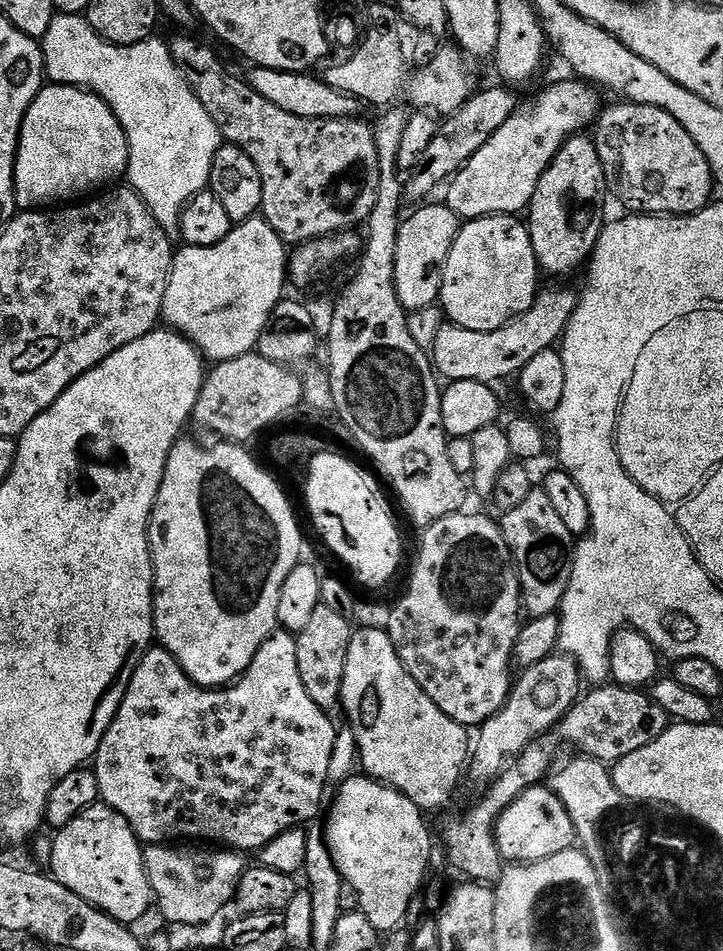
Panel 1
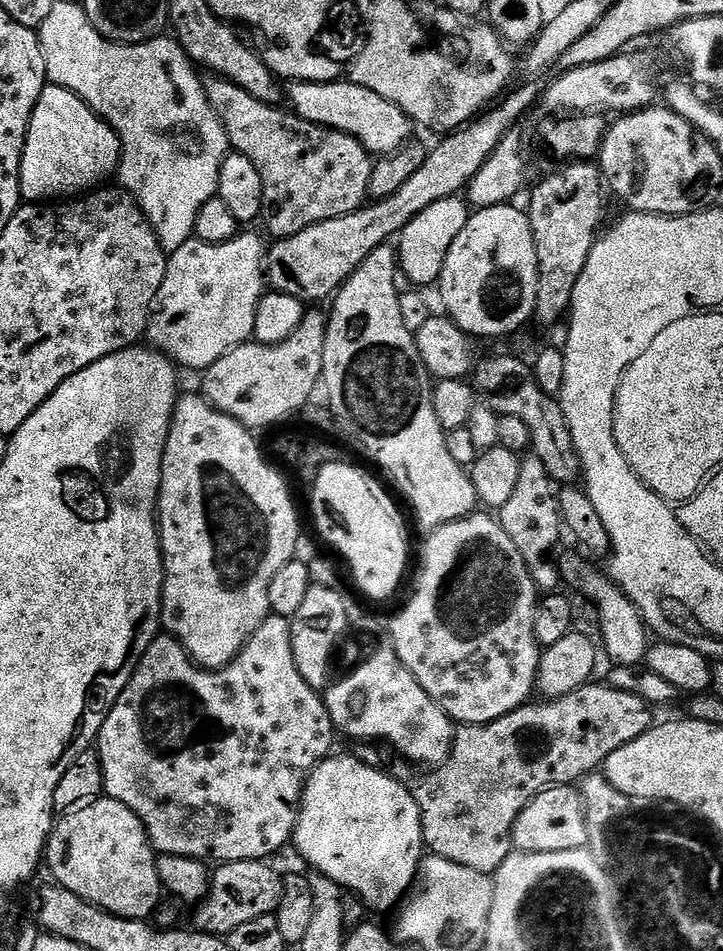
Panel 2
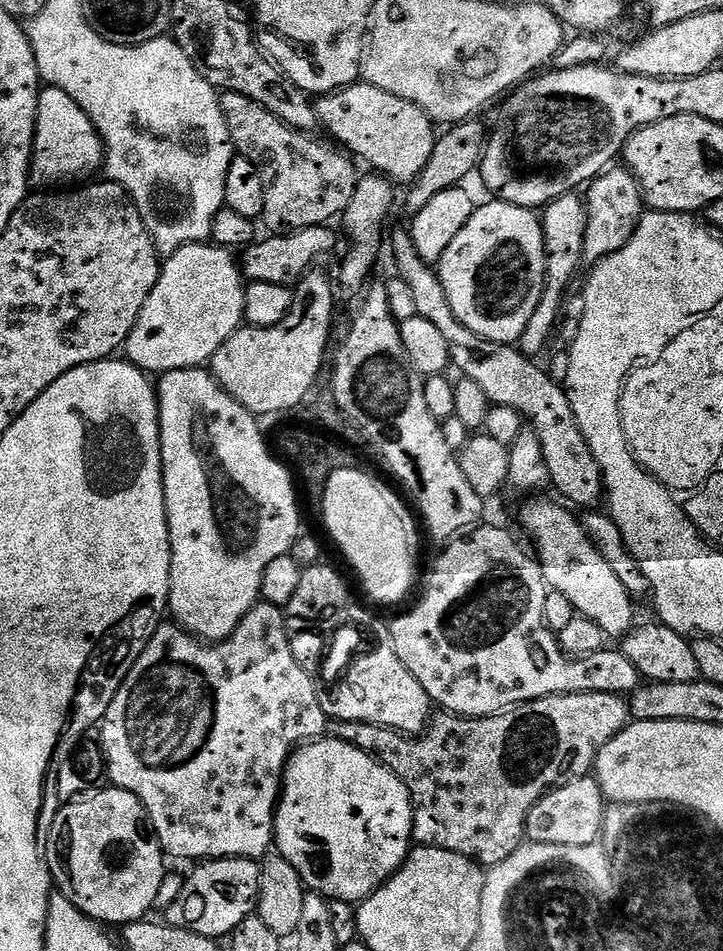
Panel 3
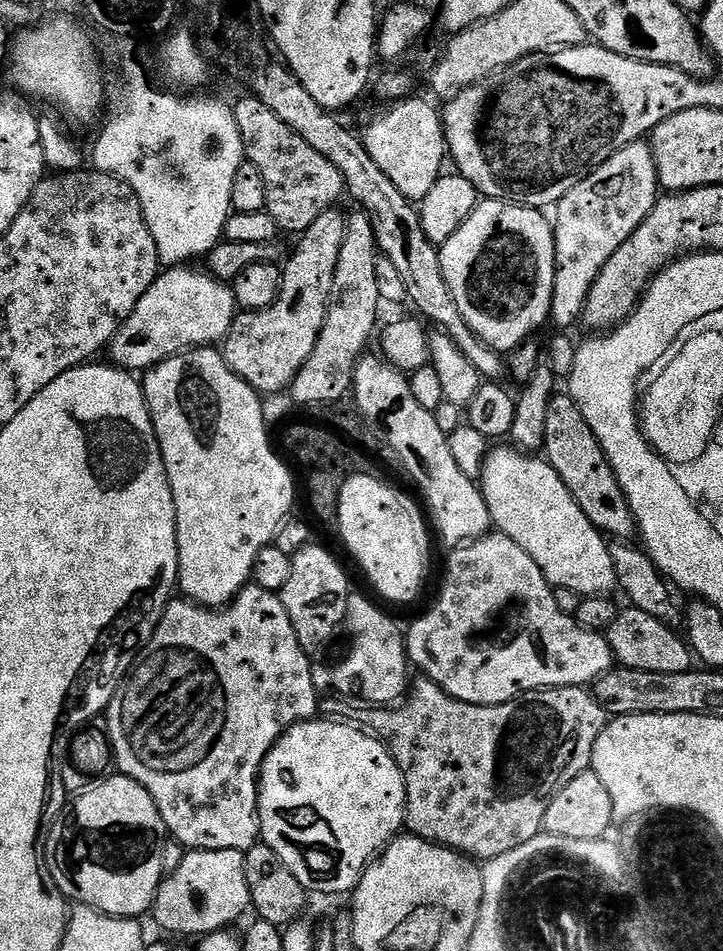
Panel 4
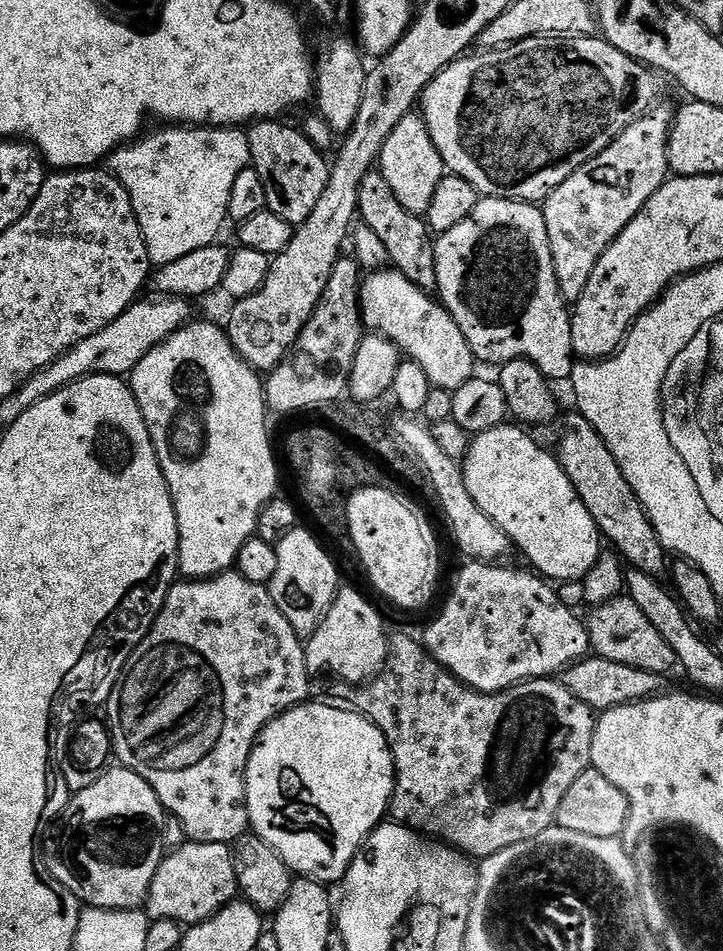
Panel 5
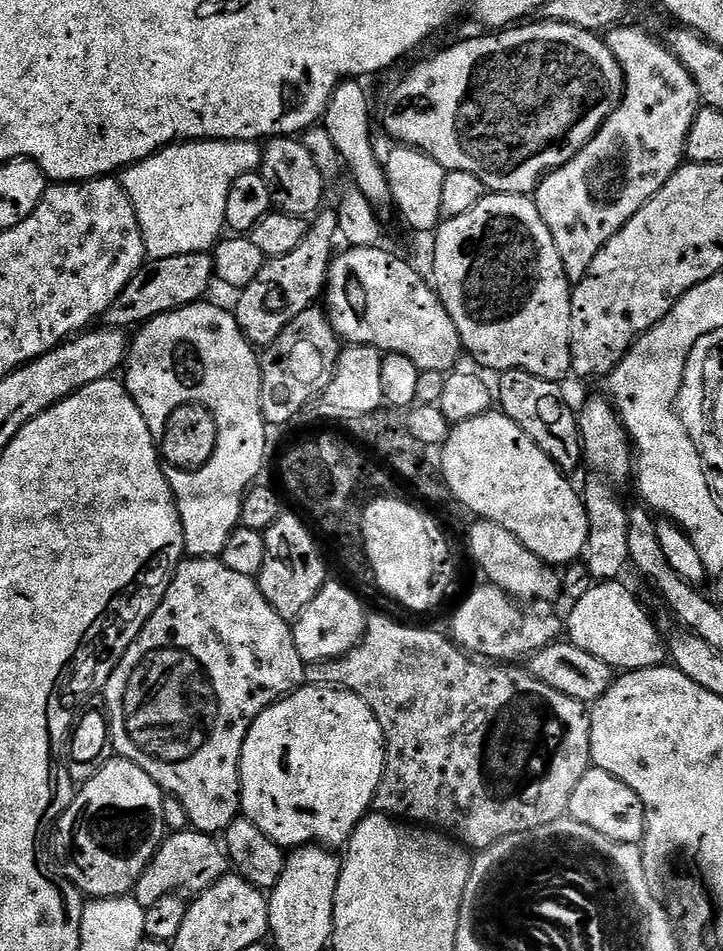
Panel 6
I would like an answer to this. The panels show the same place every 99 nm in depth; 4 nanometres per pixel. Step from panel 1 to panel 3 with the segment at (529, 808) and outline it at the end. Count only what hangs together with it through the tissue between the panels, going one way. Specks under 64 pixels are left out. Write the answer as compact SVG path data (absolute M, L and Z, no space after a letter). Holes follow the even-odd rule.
M591 775L567 781L546 793L528 815L527 839L533 844L586 846L601 839L606 797L600 783Z

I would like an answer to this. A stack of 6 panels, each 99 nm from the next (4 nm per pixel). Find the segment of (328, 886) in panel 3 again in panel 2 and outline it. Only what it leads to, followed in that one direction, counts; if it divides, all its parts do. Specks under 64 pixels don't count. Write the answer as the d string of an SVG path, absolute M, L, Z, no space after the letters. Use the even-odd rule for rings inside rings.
M329 755L328 759L321 760L316 765L316 769L308 776L308 781L304 784L304 793L300 796L300 811L296 813L296 828L292 831L291 843L296 844L300 851L300 856L309 864L312 872L320 872L326 878L330 878L335 884L339 884L341 889L353 892L360 896L360 900L368 908L373 908L376 912L388 912L392 907L395 909L413 891L418 880L420 862L426 855L424 846L424 831L422 830L422 818L418 810L418 802L412 797L409 785L401 784L395 775L379 772L376 768L371 768L368 764L363 764L356 756L336 756Z

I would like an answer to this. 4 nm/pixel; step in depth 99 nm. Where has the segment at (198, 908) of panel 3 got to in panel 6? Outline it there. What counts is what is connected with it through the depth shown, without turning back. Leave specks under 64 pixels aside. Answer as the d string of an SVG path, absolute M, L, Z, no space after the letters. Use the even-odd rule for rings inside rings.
M195 830L173 832L165 835L154 858L138 878L134 898L147 909L154 906L154 902L162 902L162 898L167 896L204 892L211 884L217 884L223 876L229 875L229 872L228 853L215 835Z

